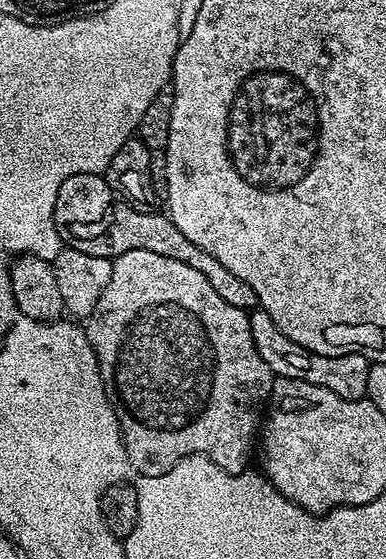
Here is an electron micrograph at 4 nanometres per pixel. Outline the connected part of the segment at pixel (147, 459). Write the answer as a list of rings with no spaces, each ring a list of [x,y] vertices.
[[[131,249],[131,253],[123,253],[113,260],[111,281],[107,281],[107,289],[103,289],[99,305],[95,305],[87,320],[89,344],[93,346],[101,370],[105,397],[108,406],[113,409],[115,422],[121,427],[121,440],[125,442],[123,455],[130,459],[131,466],[141,475],[167,473],[189,455],[206,455],[211,461],[215,461],[215,465],[219,465],[219,469],[239,475],[250,466],[249,458],[255,455],[255,444],[258,442],[259,428],[263,422],[263,408],[269,402],[275,376],[271,369],[267,369],[267,361],[259,357],[259,349],[255,349],[255,337],[251,337],[247,312],[235,305],[227,305],[221,291],[213,288],[213,285],[213,279],[203,277],[199,269],[191,269],[191,265],[183,265],[183,261],[162,257],[160,253],[147,253],[147,249]]]

